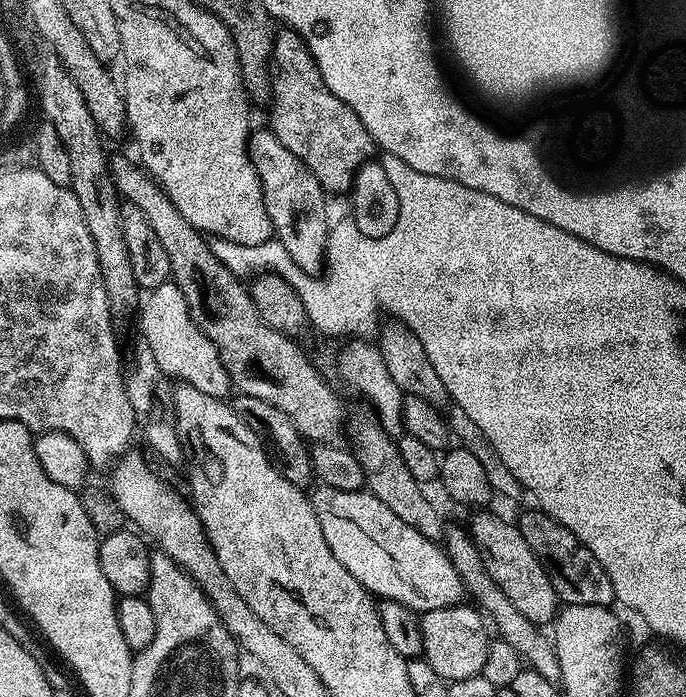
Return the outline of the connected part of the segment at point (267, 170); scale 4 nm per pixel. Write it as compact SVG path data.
M271 130L253 131L249 135L248 156L260 179L262 198L266 214L270 214L273 233L280 239L282 246L286 246L290 258L294 258L299 268L313 274L319 273L326 263L330 231L324 187L301 160L294 158L294 154L282 146Z

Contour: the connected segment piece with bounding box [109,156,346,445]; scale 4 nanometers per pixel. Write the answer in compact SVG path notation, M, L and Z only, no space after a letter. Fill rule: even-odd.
M124 156L114 157L109 161L109 173L117 193L129 204L136 205L150 221L154 234L162 243L166 256L170 259L171 279L174 284L182 290L187 298L189 315L193 323L197 324L204 334L219 350L221 365L234 382L236 389L241 395L261 398L272 406L278 406L292 419L294 426L299 430L301 436L313 445L318 444L340 444L340 431L346 428L346 412L340 405L340 396L324 381L324 376L308 362L308 356L299 348L297 341L291 336L284 336L281 332L274 330L257 312L252 295L243 281L233 275L224 263L212 252L212 247L203 233L178 213L173 202L165 194L163 188L144 171L139 163L128 160Z

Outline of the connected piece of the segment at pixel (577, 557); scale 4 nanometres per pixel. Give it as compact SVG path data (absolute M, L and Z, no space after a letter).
M533 510L521 514L518 527L530 550L534 550L544 564L544 572L552 579L554 590L565 605L609 607L616 600L614 586L610 586L610 578L606 570L602 570L602 562L598 562L598 558L586 550L583 540L574 538L566 526L544 512Z

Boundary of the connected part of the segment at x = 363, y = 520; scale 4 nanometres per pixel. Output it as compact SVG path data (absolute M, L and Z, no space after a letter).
M316 486L311 489L310 499L312 509L318 514L322 534L326 534L326 546L334 550L334 558L338 558L338 562L342 562L342 566L346 566L346 570L350 570L350 574L354 574L373 597L402 602L402 606L413 608L418 614L449 608L465 599L464 583L458 578L447 551L437 541L418 534L414 526L406 526L406 522L402 522L402 518L398 518L398 514L394 514L394 510L371 491L351 492Z

